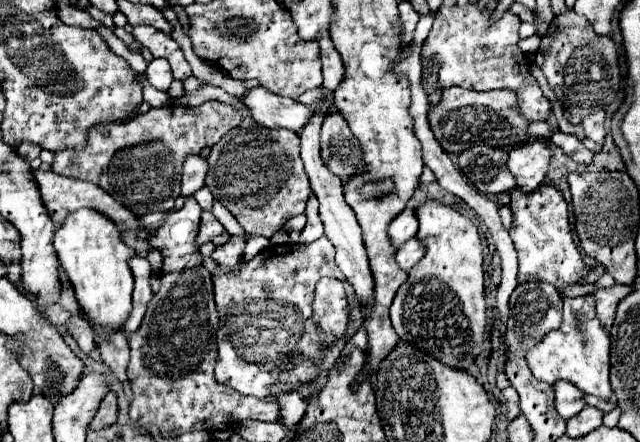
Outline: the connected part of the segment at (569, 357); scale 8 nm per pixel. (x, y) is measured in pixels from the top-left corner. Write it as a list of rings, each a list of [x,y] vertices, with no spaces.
[[[592,295],[564,297],[564,321],[558,331],[550,331],[534,349],[526,353],[532,375],[546,383],[562,379],[574,383],[588,395],[610,399],[610,333],[596,317],[596,303]]]

